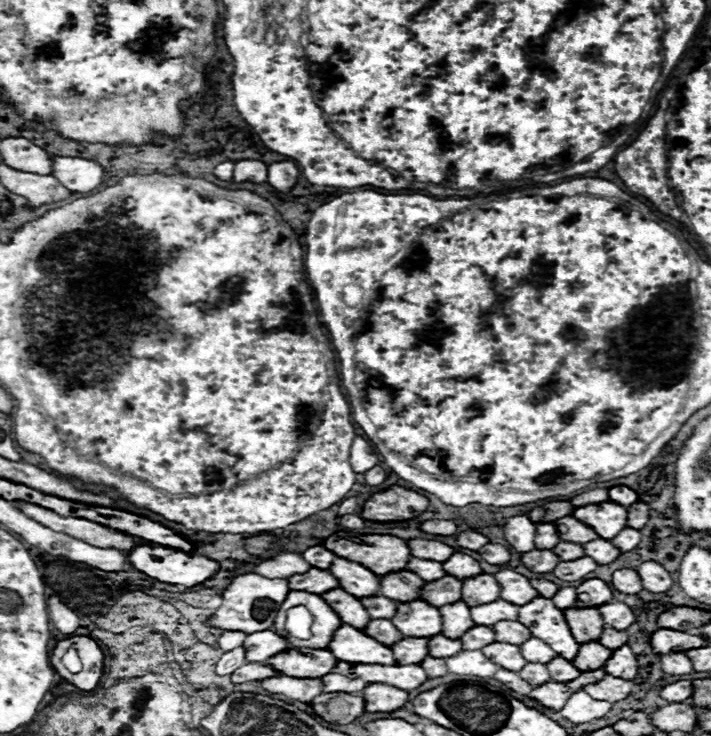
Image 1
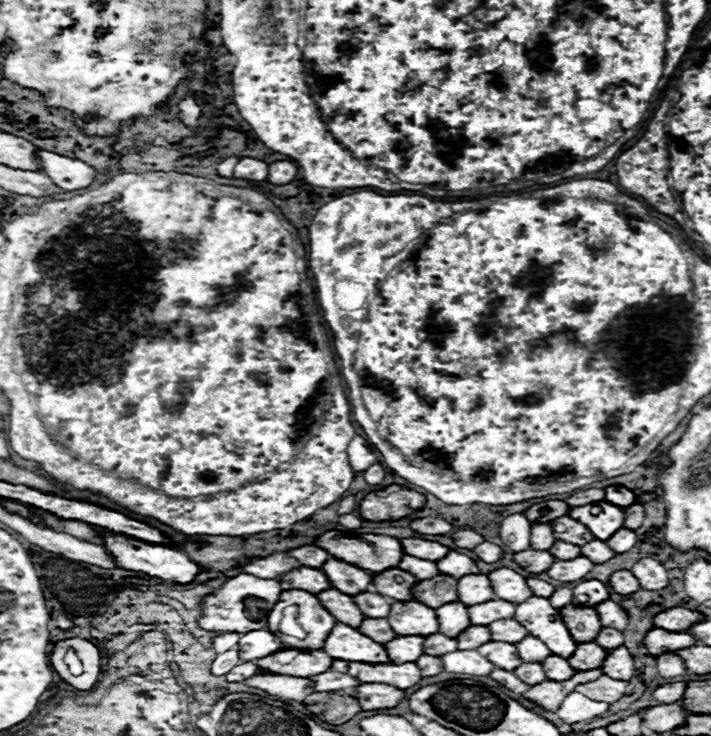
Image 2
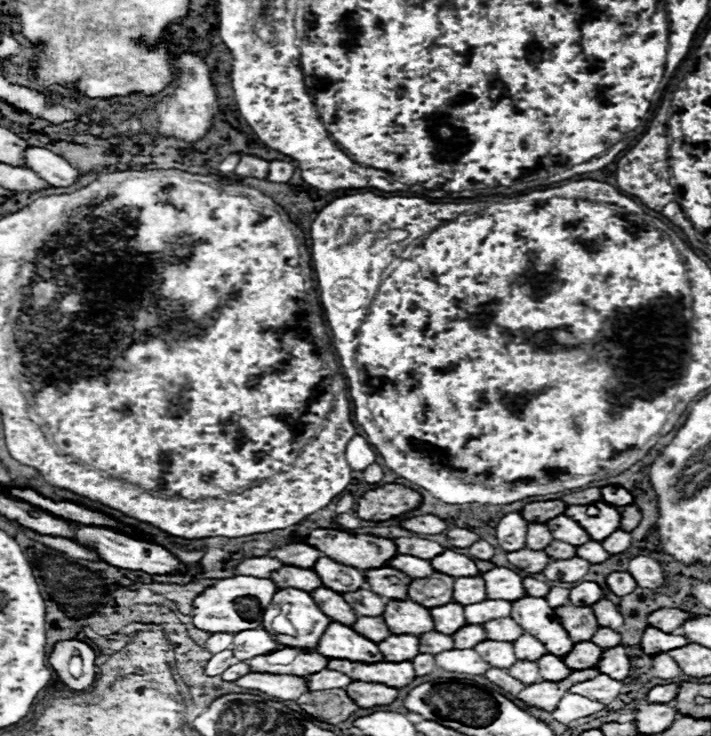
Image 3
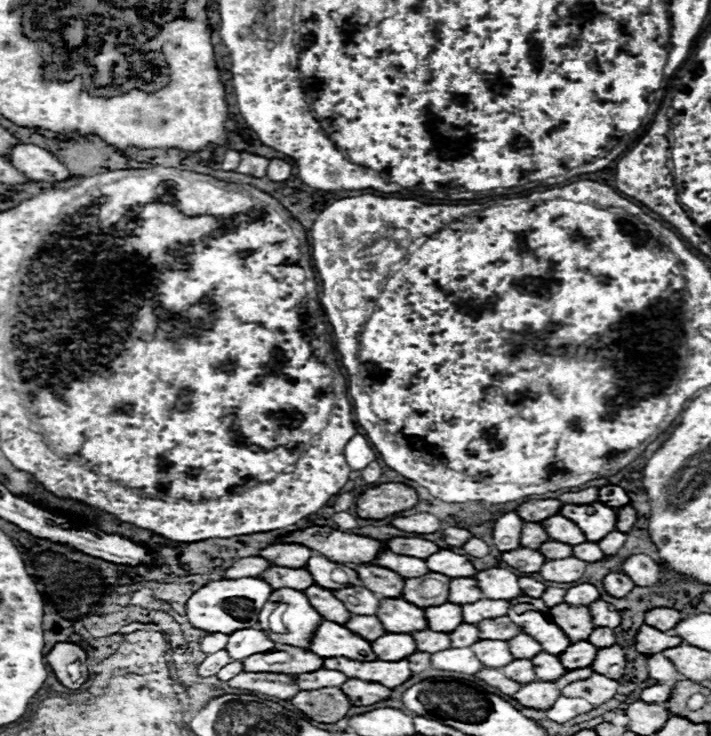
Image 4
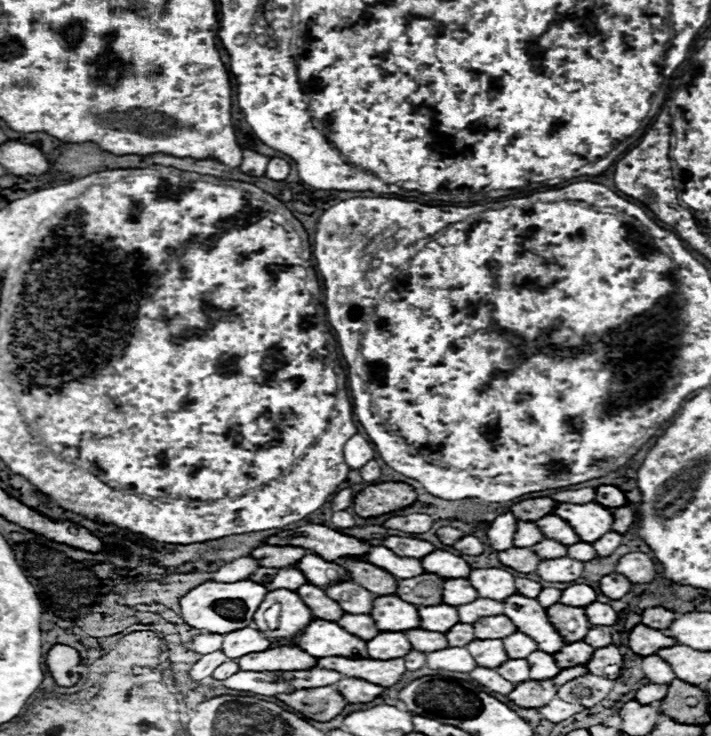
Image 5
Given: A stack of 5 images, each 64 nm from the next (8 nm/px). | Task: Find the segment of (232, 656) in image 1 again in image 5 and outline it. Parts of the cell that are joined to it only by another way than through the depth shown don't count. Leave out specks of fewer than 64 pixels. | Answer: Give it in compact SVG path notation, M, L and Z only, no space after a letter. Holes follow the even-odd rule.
M222 650L212 652L212 654L206 654L206 656L202 656L202 658L192 666L190 678L192 678L192 680L202 680L202 678L206 678L206 676L212 676L212 672L214 672L220 664L224 664L226 660L228 660L228 658L224 656Z

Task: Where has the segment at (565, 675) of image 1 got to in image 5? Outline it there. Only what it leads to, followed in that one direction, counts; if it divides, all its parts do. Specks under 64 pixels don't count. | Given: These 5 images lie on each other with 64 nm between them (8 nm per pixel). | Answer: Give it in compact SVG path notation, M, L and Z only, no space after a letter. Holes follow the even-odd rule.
M536 650L526 660L530 664L530 680L548 680L548 678L556 676L556 672L560 672L552 654Z

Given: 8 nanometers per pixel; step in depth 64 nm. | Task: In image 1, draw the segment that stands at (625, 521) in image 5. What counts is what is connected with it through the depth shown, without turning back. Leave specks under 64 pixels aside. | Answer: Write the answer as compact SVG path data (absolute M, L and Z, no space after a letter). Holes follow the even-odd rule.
M636 502L636 504L628 506L626 512L628 512L628 522L626 524L632 526L632 528L636 528L636 530L644 528L646 522L650 520L650 506L644 504L644 502Z

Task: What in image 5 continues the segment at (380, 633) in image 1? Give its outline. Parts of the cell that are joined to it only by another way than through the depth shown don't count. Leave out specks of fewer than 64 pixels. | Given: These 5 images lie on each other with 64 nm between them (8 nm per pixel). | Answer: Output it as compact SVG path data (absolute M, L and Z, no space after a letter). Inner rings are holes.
M344 614L338 624L342 628L348 628L348 632L356 632L356 636L360 636L362 640L372 640L372 636L380 634L376 622L368 614Z

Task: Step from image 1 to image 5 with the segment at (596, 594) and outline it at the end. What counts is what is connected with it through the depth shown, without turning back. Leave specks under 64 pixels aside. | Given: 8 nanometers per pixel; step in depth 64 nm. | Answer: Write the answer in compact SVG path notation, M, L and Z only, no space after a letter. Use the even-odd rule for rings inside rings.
M576 584L564 590L564 596L560 598L560 604L566 606L588 606L596 600L596 590L588 584Z

